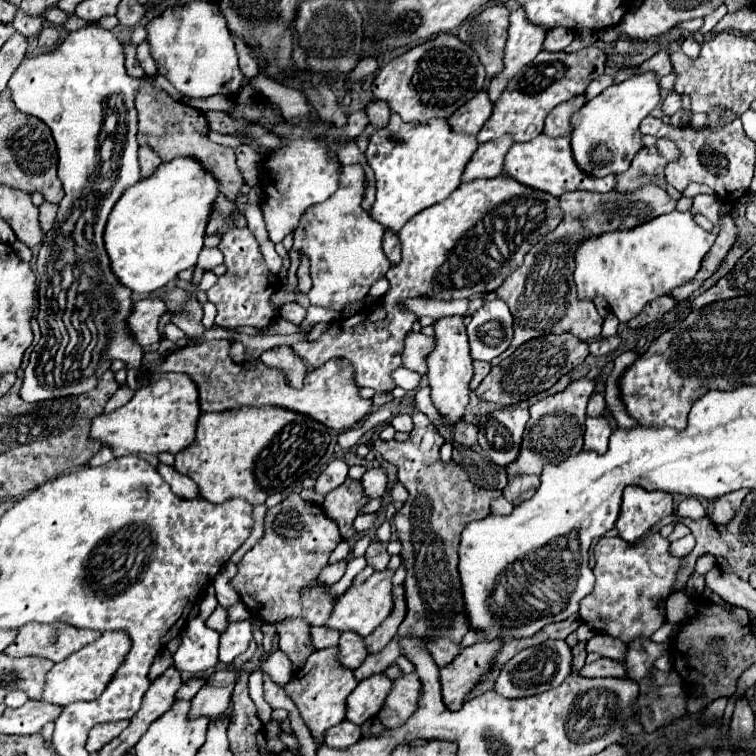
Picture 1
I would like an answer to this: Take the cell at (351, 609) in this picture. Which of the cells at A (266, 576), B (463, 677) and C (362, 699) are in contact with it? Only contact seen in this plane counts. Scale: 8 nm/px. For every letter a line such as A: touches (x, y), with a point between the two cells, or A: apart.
A: touches (331, 611)
B: apart
C: apart

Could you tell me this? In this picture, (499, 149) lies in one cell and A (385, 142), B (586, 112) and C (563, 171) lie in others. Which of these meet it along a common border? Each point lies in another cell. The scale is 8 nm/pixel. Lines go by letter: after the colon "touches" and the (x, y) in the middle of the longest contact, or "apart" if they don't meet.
A: touches (467, 163)
B: apart
C: touches (504, 157)

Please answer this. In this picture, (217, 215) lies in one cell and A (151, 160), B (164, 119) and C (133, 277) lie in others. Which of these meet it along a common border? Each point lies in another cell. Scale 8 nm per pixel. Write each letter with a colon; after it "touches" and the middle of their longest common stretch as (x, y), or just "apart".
A: apart
B: touches (225, 196)
C: touches (209, 214)

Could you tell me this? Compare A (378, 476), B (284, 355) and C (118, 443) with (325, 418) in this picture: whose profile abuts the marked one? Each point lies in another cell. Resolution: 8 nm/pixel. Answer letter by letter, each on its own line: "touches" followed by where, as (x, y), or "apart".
A: apart
B: touches (284, 376)
C: touches (190, 378)

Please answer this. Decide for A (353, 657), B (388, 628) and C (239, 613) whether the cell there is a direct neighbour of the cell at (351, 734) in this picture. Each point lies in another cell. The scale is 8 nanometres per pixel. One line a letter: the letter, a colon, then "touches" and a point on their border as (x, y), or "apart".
A: apart
B: apart
C: apart

